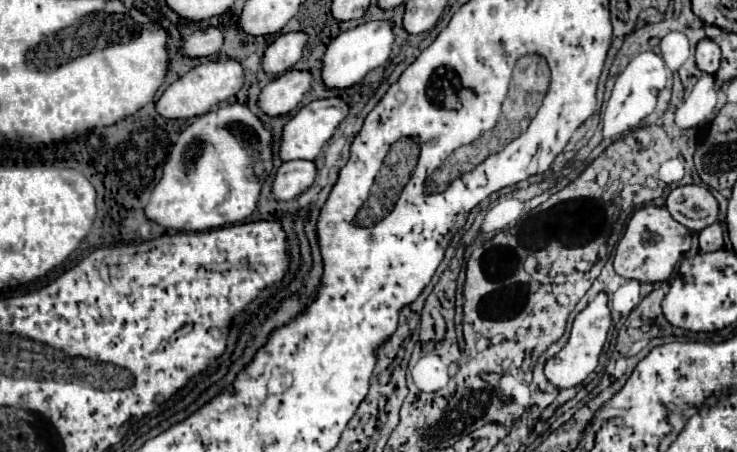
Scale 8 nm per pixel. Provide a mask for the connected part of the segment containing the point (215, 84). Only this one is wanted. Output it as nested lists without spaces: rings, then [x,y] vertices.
[[[218,60],[218,62],[204,62],[196,68],[192,68],[186,76],[178,78],[174,84],[168,86],[168,90],[162,94],[162,98],[156,102],[158,114],[164,118],[192,118],[210,112],[212,106],[218,106],[220,102],[226,102],[228,98],[236,96],[238,90],[244,86],[244,68],[236,60]]]

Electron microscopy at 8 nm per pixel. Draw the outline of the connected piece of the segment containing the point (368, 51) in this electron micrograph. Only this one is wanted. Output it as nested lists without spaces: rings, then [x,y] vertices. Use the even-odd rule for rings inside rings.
[[[380,20],[380,22],[366,22],[360,24],[352,30],[342,32],[340,36],[334,38],[334,42],[328,46],[326,54],[324,54],[324,68],[322,68],[322,80],[328,88],[350,88],[354,84],[358,84],[370,70],[382,66],[390,52],[392,52],[392,44],[394,44],[394,24],[388,20]]]

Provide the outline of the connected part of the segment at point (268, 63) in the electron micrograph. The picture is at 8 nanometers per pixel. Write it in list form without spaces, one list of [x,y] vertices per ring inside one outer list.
[[[288,32],[278,36],[264,52],[262,58],[264,70],[272,74],[284,74],[302,58],[302,50],[306,44],[308,44],[306,32]]]

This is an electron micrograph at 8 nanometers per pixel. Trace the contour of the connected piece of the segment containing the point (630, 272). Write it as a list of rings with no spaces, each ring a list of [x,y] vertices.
[[[644,206],[638,208],[616,246],[614,270],[630,280],[638,282],[664,282],[670,278],[676,262],[692,248],[692,234],[686,226],[676,222],[664,206]]]

